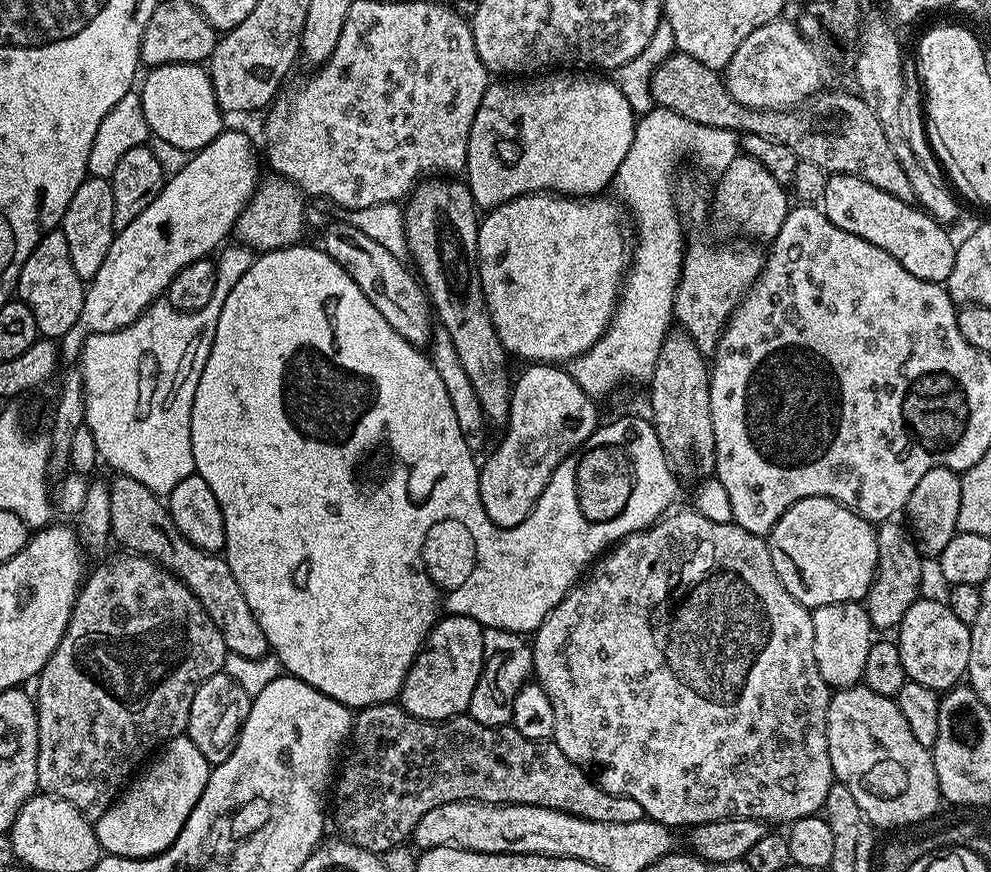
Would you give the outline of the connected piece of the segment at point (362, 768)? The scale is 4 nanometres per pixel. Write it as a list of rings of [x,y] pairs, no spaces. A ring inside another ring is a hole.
[[[396,702],[359,709],[343,764],[334,784],[339,835],[377,854],[403,845],[426,810],[459,800],[544,806],[594,822],[645,819],[634,798],[602,790],[554,742],[531,740],[511,726],[482,726],[467,714],[441,722],[419,720]]]

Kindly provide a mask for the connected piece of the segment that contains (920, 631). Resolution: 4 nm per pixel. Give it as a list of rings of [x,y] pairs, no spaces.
[[[918,598],[906,610],[898,625],[898,643],[902,654],[902,666],[906,666],[909,680],[922,686],[930,686],[938,694],[957,687],[965,679],[970,662],[972,629],[957,618],[943,599]]]

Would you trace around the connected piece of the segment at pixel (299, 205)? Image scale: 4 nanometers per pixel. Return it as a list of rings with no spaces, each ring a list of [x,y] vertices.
[[[269,175],[269,180],[261,179],[256,185],[252,200],[237,218],[234,236],[239,243],[255,250],[257,253],[273,252],[275,248],[286,248],[297,243],[304,232],[305,197],[296,185],[285,180],[283,176]]]

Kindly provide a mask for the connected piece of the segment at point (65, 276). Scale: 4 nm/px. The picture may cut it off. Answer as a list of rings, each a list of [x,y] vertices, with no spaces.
[[[63,230],[48,232],[34,246],[30,258],[20,271],[16,280],[18,299],[30,306],[30,314],[34,314],[37,333],[44,338],[65,336],[82,313],[85,294],[85,281],[78,278],[74,265],[70,262],[70,246],[66,246],[66,234]]]

